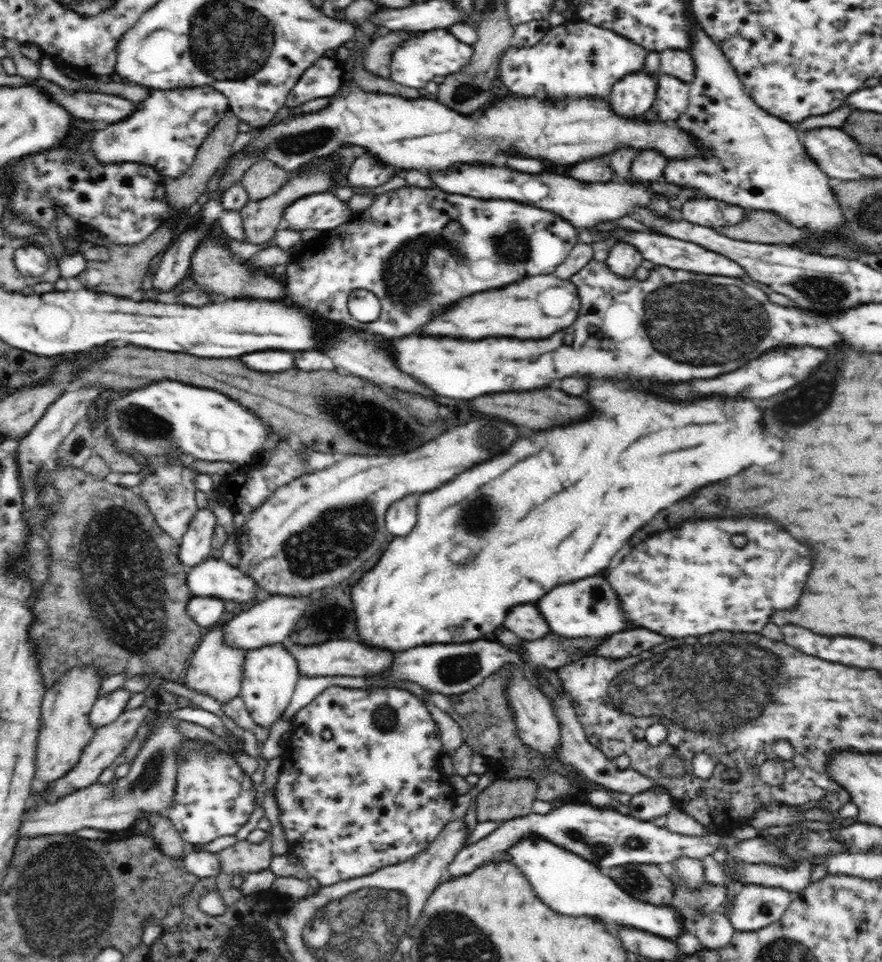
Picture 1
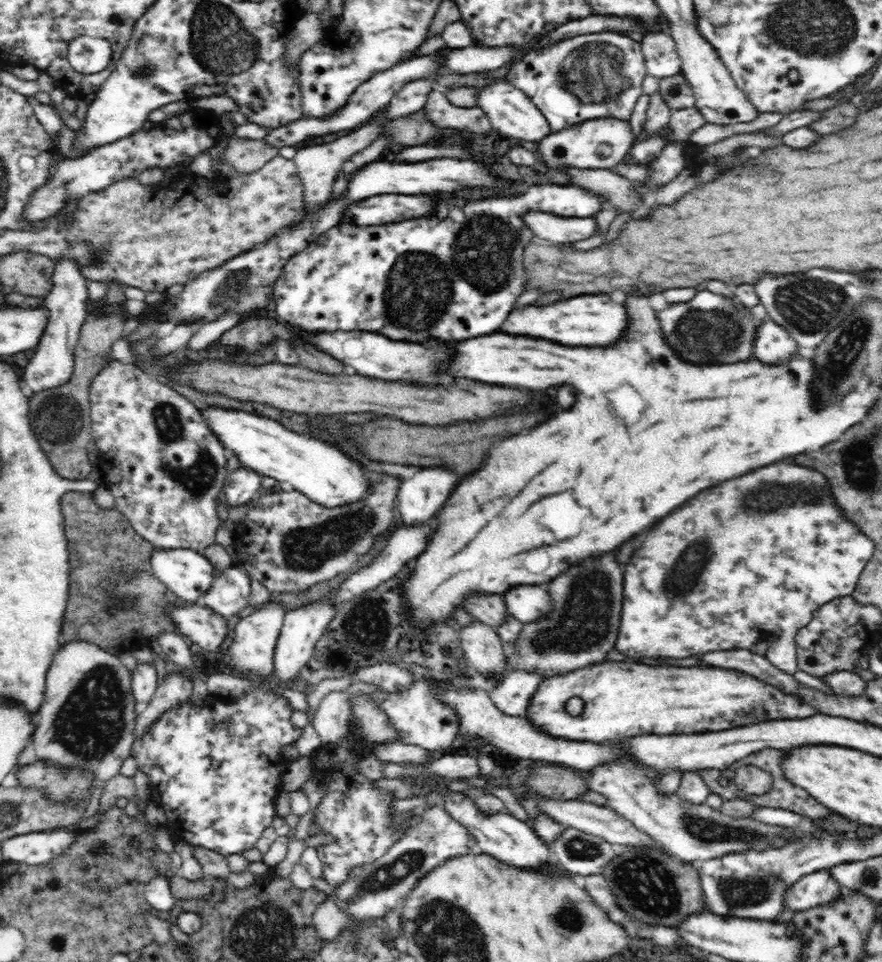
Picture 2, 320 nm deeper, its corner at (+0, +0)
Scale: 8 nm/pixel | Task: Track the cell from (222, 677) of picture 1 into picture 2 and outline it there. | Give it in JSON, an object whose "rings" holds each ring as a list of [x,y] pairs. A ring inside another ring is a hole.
{"rings":[[[268,601],[262,608],[258,608],[254,613],[242,618],[234,626],[232,644],[228,647],[227,653],[222,654],[220,661],[233,672],[271,677],[274,670],[274,650],[276,650],[276,642],[280,636],[286,613],[286,609],[281,603]]]}

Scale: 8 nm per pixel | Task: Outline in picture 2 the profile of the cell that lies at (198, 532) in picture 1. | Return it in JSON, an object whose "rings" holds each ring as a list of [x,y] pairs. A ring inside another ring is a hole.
{"rings":[[[244,466],[232,471],[223,486],[226,508],[230,509],[246,504],[252,498],[253,493],[260,490],[262,477]]]}

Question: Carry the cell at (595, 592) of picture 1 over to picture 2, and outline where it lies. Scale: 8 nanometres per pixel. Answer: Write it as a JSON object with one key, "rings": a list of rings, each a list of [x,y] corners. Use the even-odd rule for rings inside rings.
{"rings":[[[514,586],[502,596],[508,614],[522,624],[538,622],[552,610],[552,600],[540,586]]]}

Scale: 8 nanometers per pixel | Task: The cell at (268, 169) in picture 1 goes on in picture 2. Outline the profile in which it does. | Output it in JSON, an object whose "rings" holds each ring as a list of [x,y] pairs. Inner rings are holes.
{"rings":[[[233,137],[222,156],[236,172],[250,174],[278,156],[278,151],[276,146],[267,144],[264,139],[249,140]]]}

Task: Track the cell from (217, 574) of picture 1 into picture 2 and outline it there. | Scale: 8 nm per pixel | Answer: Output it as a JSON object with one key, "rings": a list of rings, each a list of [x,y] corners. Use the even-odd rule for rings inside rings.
{"rings":[[[182,547],[156,548],[151,554],[151,568],[169,593],[190,604],[204,596],[216,577],[214,567],[201,552]]]}

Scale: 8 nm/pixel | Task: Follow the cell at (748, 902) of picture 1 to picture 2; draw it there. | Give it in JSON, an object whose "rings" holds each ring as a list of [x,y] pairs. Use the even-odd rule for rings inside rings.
{"rings":[[[826,870],[802,876],[784,894],[784,909],[795,912],[808,910],[832,902],[843,886]]]}

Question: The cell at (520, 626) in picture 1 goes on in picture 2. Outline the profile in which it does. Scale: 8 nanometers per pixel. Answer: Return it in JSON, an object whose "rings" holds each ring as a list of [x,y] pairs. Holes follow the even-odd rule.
{"rings":[[[468,594],[463,600],[463,606],[474,619],[494,629],[500,624],[506,624],[508,612],[500,594]]]}

